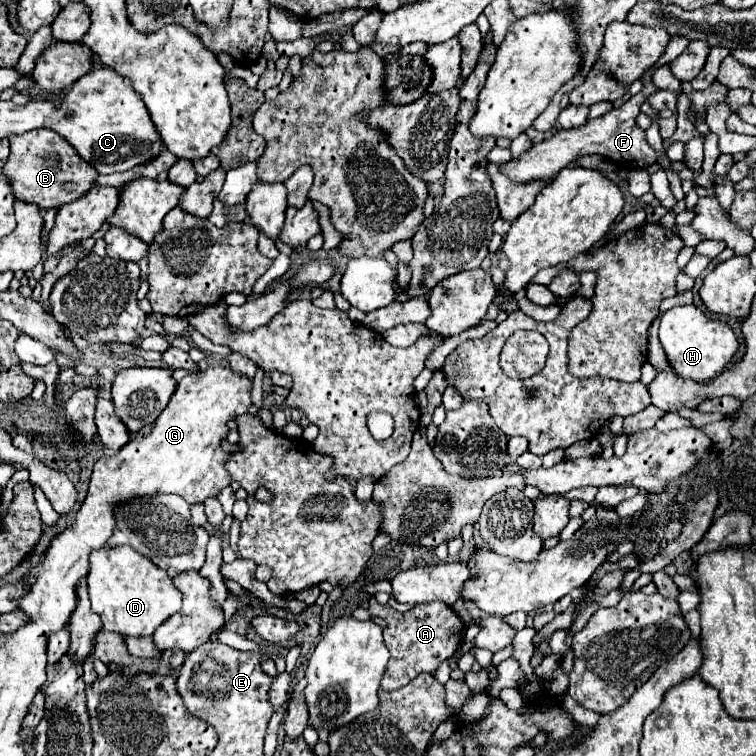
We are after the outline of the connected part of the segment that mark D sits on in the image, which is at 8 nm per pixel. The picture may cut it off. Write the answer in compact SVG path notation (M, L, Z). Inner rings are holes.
M104 547L90 553L88 589L92 609L100 615L102 627L122 635L154 635L158 625L180 611L180 593L174 589L172 579L150 559L136 553L132 547Z

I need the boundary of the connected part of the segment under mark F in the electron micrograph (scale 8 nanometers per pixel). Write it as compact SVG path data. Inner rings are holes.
M652 69L644 71L644 75L640 77L642 81L642 91L638 95L632 95L622 107L608 111L602 117L590 119L580 127L574 129L562 129L558 133L554 133L552 139L546 139L542 143L536 143L530 151L526 151L522 157L518 159L510 159L508 163L500 165L500 169L512 177L518 183L528 183L534 179L552 179L556 177L566 165L574 163L576 157L580 155L602 155L606 159L610 159L612 163L618 163L620 167L634 167L634 169L644 169L648 165L654 163L656 153L650 149L648 141L646 141L646 133L636 125L636 117L640 113L640 105L658 91L658 87L654 87L652 83Z

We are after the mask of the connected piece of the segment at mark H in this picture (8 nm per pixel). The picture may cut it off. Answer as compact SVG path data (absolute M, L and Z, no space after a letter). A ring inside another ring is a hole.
M682 305L668 309L660 319L660 343L668 355L668 361L676 375L688 377L694 381L712 381L724 371L738 351L738 339L732 327L718 319L710 317L696 305Z

